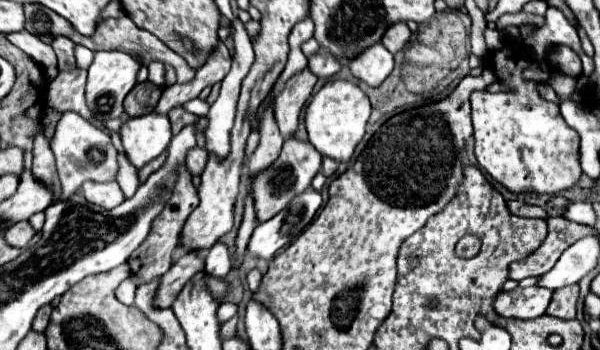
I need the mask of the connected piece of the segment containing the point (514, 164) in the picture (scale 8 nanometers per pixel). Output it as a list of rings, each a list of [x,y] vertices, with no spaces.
[[[508,50],[498,60],[504,62],[496,62],[492,66],[498,76],[498,82],[504,84],[508,90],[498,94],[476,90],[470,96],[478,166],[486,168],[486,172],[496,182],[516,194],[560,194],[562,190],[576,186],[582,178],[580,136],[564,122],[560,106],[540,96],[538,82],[526,80],[522,76],[524,68],[530,68],[534,62],[528,50],[526,60],[520,60],[518,54],[512,54]]]

